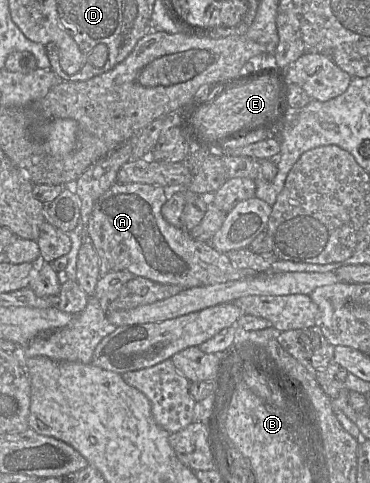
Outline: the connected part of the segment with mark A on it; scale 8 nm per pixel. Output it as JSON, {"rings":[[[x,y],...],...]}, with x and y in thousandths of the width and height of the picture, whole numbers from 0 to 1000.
{"rings":[[[314,377],[262,412],[230,487],[265,528],[270,573],[295,561],[346,559],[362,571],[508,598],[700,567],[635,553],[611,524],[522,495],[497,470],[457,464],[435,443],[454,402],[457,393],[424,383]]]}

